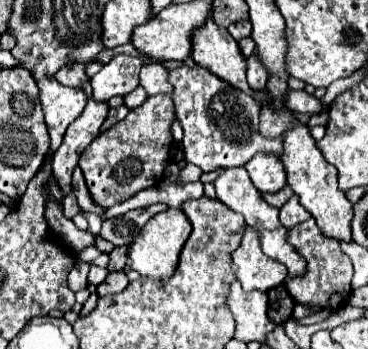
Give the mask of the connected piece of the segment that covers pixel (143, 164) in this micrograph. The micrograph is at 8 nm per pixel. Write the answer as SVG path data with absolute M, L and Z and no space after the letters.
M168 94L148 96L146 102L108 128L104 134L94 138L90 146L80 154L80 168L92 200L110 208L118 202L128 200L140 190L152 188L164 180L164 170L172 160L172 122L176 120L174 102Z

